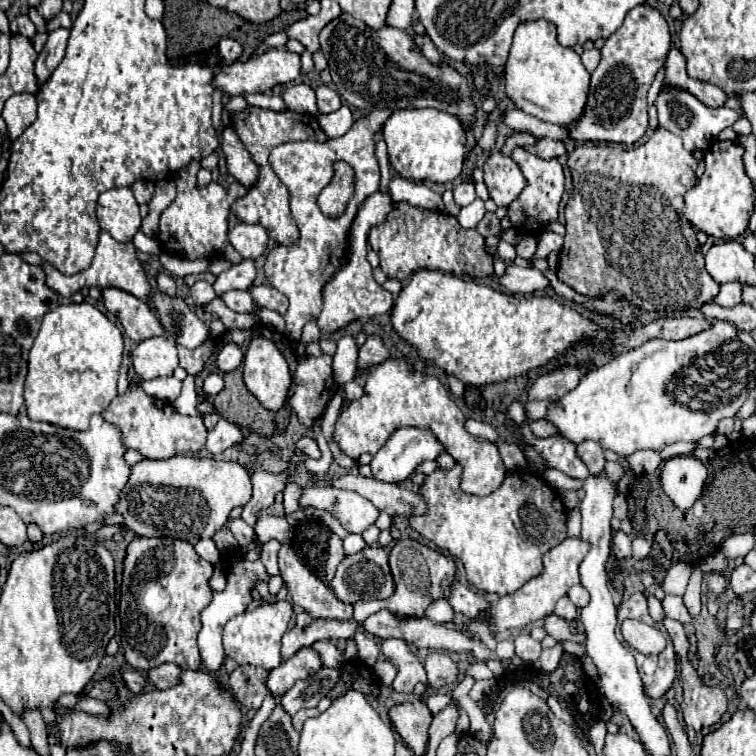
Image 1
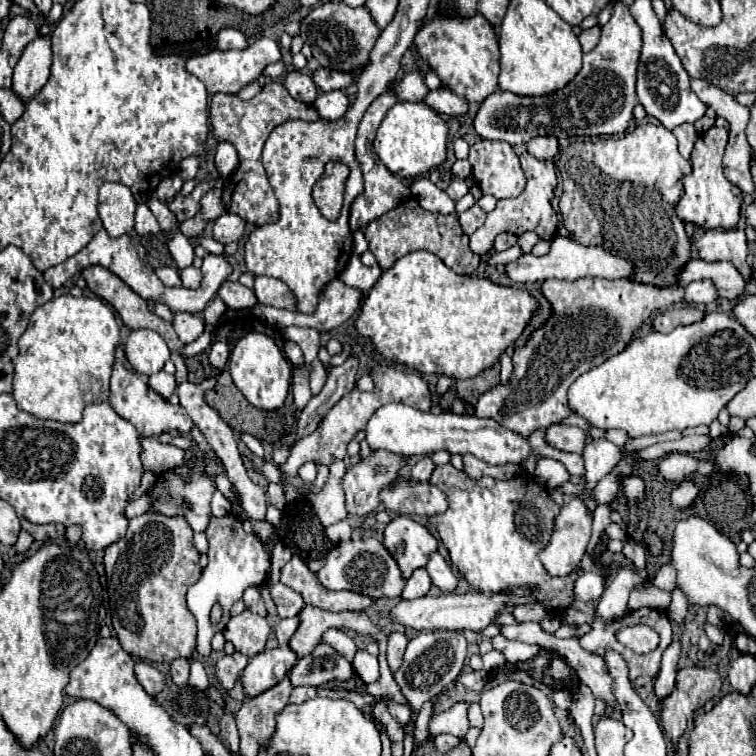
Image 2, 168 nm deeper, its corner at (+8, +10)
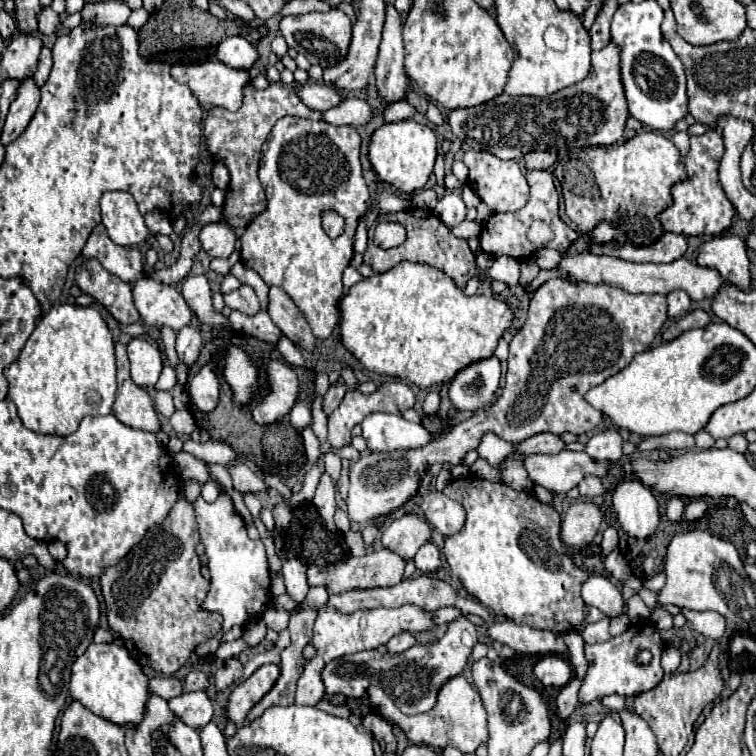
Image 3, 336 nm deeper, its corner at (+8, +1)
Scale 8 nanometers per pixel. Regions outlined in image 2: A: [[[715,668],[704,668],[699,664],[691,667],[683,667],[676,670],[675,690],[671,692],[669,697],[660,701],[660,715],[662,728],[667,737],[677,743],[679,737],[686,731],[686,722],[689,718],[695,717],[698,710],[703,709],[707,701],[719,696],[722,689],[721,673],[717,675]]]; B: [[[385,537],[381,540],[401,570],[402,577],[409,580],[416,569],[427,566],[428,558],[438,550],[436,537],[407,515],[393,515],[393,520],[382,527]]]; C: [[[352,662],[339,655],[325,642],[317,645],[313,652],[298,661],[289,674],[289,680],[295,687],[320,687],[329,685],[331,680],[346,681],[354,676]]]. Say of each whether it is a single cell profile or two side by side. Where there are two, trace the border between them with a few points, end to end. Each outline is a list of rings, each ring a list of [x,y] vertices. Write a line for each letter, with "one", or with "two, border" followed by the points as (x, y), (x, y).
A: one
B: one
C: one

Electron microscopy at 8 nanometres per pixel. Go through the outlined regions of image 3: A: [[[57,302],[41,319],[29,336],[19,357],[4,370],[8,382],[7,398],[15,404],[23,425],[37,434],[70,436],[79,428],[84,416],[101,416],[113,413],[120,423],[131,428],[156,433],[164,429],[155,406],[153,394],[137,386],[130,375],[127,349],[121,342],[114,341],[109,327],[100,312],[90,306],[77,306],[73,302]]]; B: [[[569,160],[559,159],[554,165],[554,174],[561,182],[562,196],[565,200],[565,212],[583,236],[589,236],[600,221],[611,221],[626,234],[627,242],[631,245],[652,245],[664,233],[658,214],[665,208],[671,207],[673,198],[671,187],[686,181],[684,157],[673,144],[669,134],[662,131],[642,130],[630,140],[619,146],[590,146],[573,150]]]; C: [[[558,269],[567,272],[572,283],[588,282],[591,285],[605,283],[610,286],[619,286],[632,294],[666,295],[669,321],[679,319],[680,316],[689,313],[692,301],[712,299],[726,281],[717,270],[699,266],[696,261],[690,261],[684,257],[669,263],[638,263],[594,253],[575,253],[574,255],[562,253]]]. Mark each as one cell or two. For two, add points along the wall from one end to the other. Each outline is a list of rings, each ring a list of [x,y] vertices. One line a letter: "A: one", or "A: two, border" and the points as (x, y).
A: two, border (114, 341), (116, 390), (112, 412)
B: one
C: two, border (666, 295), (673, 289), (682, 289), (692, 300)

